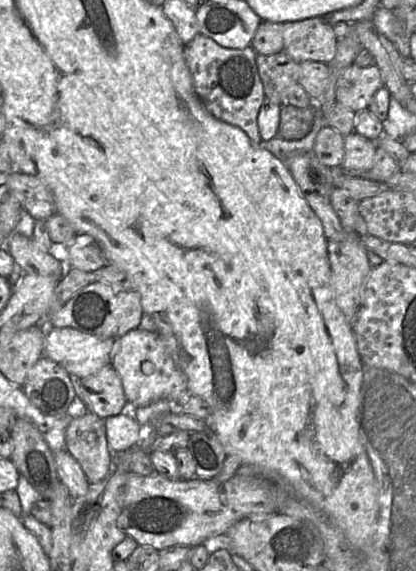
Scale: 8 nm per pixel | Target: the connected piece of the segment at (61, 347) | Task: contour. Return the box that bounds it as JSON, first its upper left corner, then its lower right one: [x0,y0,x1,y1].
[44,327,115,378]

